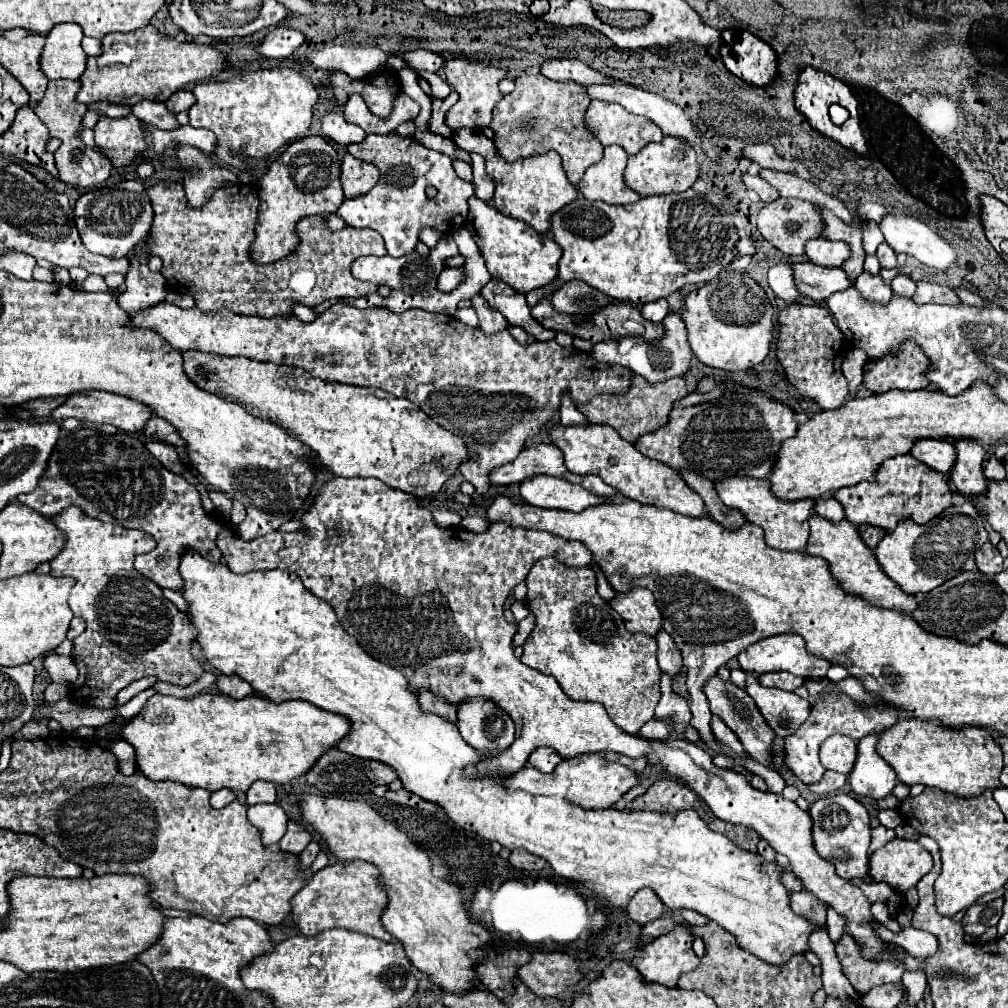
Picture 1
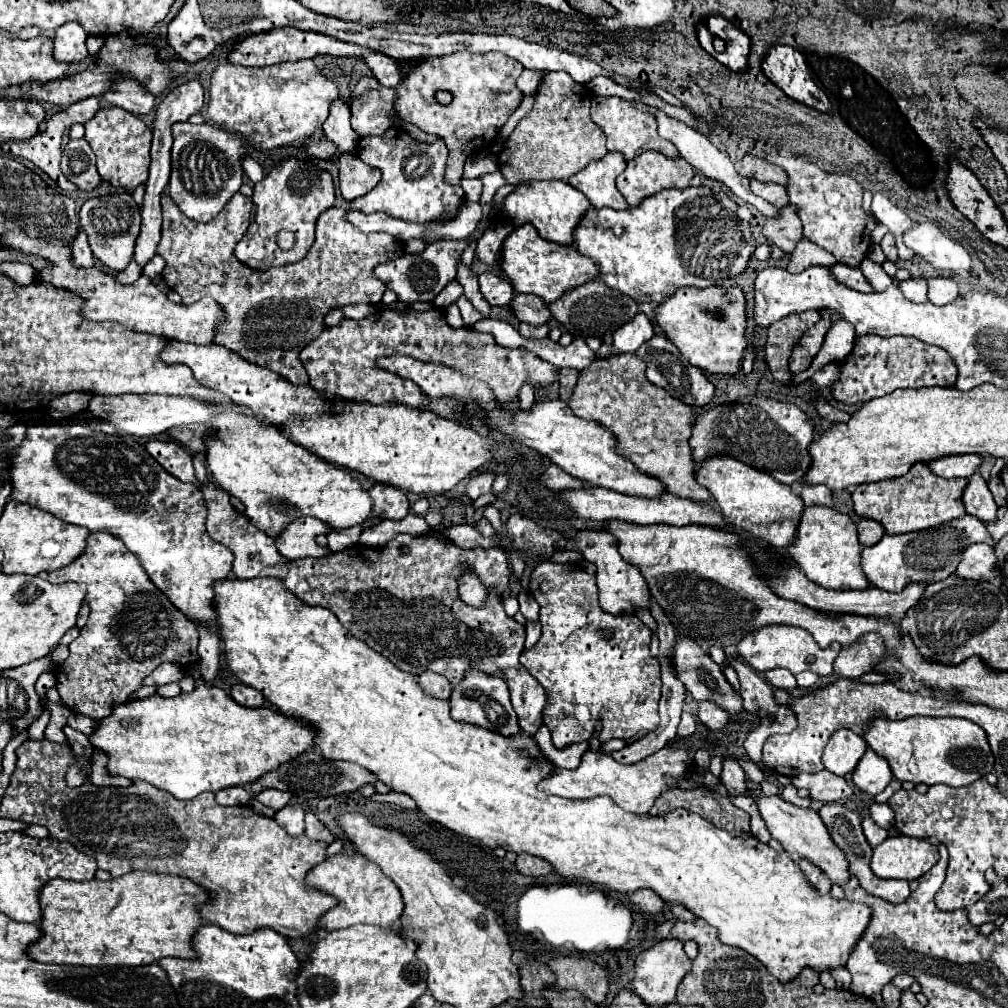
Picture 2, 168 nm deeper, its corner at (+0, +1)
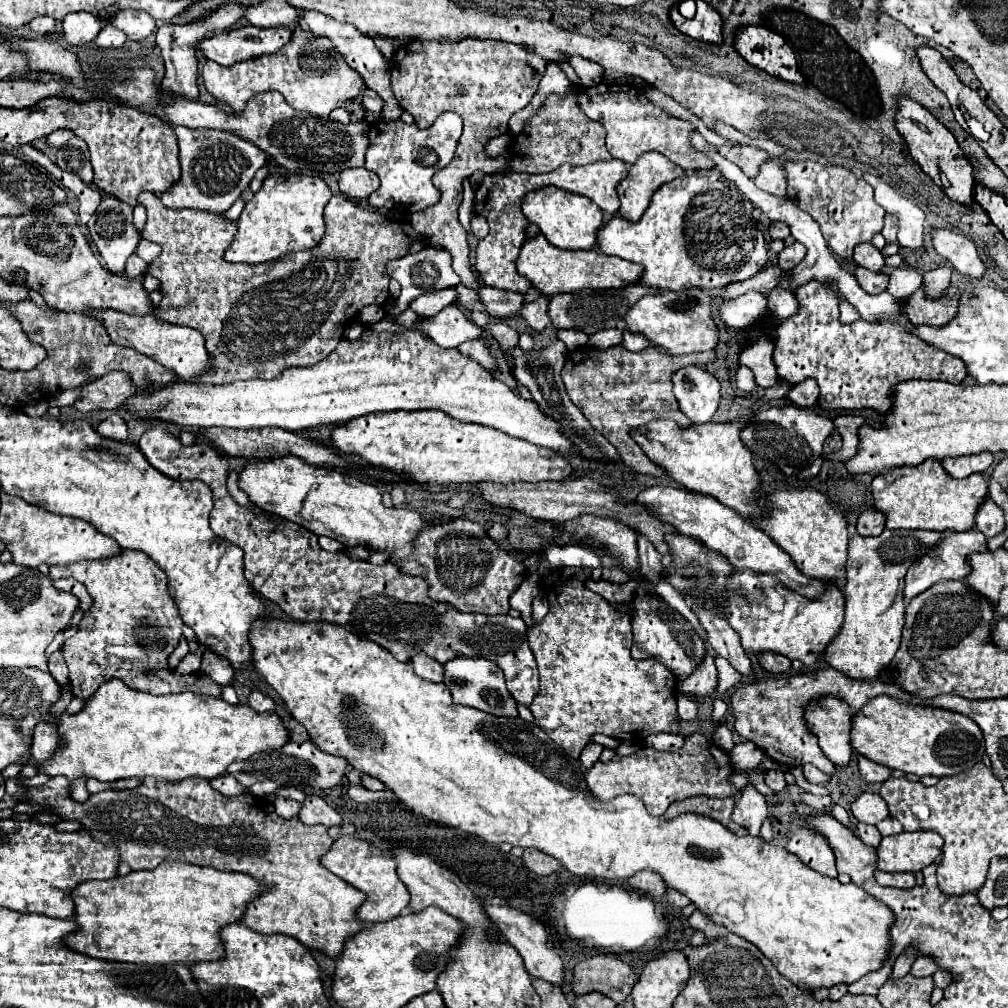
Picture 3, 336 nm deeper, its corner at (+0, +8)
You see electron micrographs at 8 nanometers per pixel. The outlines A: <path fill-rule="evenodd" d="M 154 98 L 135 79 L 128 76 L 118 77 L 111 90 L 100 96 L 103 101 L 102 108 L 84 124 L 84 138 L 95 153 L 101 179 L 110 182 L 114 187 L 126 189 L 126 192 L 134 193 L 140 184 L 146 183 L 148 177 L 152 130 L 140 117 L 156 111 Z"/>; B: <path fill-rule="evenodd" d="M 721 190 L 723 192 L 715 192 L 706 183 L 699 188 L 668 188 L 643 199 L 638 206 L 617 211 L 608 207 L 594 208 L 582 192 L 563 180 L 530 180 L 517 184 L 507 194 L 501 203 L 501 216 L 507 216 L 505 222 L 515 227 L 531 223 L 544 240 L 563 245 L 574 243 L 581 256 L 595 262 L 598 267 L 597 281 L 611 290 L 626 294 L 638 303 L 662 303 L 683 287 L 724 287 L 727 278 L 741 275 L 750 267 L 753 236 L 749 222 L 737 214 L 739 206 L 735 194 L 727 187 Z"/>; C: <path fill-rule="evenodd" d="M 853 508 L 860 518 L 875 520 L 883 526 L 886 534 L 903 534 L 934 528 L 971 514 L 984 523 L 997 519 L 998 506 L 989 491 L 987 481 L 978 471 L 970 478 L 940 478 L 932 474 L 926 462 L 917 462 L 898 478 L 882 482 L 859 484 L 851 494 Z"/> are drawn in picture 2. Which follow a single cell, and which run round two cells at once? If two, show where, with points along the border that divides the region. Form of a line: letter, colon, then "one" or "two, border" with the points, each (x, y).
A: two, border (103, 104), (123, 107), (139, 117)
B: two, border (591, 204), (573, 227), (571, 234), (572, 242)
C: two, border (967, 479), (961, 492), (961, 501), (966, 512)

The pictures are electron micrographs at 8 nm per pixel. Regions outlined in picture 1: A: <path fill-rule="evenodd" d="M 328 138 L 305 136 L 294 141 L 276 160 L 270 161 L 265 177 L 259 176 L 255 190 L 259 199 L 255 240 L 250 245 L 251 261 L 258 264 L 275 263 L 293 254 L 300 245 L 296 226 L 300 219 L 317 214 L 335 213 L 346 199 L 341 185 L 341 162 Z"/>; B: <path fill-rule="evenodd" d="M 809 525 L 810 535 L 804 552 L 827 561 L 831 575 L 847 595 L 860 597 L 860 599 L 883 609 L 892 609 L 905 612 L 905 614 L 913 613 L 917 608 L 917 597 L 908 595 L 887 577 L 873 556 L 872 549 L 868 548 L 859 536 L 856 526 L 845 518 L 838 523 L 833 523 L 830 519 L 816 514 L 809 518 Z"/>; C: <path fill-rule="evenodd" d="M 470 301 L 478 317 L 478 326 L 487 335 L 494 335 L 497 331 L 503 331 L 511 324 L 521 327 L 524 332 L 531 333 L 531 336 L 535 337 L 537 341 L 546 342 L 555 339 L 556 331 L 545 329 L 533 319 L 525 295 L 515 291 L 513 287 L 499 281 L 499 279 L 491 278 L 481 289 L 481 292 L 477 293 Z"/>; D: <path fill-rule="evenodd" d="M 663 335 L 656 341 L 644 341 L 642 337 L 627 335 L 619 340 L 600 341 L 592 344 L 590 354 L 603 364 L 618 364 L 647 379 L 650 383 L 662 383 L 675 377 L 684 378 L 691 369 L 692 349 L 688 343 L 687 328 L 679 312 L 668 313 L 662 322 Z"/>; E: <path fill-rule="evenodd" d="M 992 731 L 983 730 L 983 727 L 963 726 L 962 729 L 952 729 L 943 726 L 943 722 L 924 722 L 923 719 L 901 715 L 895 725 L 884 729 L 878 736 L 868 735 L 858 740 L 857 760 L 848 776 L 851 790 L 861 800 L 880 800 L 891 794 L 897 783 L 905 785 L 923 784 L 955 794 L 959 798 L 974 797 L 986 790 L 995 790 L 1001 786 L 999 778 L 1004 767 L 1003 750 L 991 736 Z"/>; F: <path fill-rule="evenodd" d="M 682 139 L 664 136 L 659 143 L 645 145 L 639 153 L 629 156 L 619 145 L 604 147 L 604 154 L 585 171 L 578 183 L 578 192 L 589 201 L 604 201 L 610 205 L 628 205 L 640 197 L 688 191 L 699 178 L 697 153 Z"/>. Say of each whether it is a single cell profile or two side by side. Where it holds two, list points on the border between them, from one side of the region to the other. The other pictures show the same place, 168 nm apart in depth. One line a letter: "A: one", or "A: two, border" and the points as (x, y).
A: one
B: one
C: two, border (479, 294), (494, 308), (510, 323)
D: one
E: two, border (878, 736), (875, 750), (893, 769), (899, 781)
F: two, border (630, 156), (624, 166), (622, 178), (640, 196)

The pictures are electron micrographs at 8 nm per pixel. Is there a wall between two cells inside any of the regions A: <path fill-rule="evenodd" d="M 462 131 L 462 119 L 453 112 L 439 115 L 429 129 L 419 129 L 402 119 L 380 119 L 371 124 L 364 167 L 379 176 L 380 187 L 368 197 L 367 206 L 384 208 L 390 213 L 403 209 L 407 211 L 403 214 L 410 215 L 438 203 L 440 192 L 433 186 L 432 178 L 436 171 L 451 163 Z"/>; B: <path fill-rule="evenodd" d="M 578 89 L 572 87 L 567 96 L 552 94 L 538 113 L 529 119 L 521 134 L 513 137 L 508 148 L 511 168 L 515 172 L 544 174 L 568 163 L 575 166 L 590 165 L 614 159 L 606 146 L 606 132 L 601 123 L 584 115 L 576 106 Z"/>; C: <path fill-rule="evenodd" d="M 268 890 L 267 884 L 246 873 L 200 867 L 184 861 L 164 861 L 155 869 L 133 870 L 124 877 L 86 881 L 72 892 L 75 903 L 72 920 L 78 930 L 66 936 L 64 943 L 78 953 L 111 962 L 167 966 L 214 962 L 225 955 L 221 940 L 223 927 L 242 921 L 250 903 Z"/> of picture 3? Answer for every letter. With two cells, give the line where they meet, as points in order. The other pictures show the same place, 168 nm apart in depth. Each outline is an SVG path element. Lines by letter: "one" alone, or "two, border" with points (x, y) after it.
A: one
B: one
C: one

